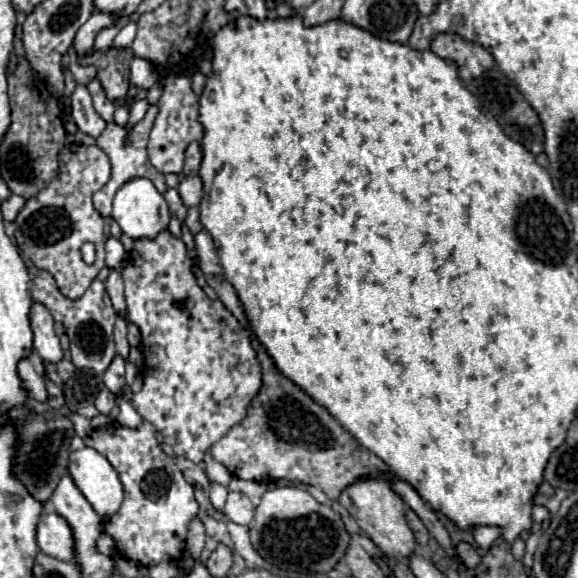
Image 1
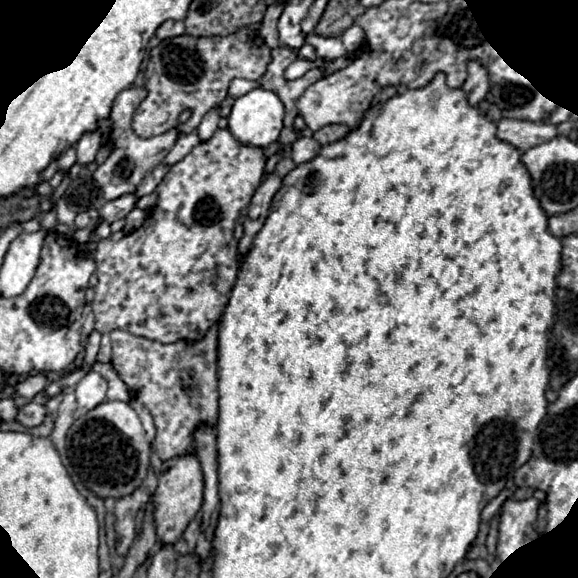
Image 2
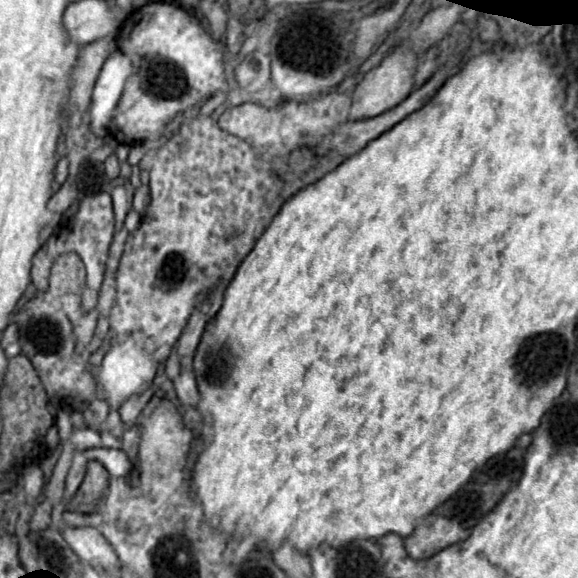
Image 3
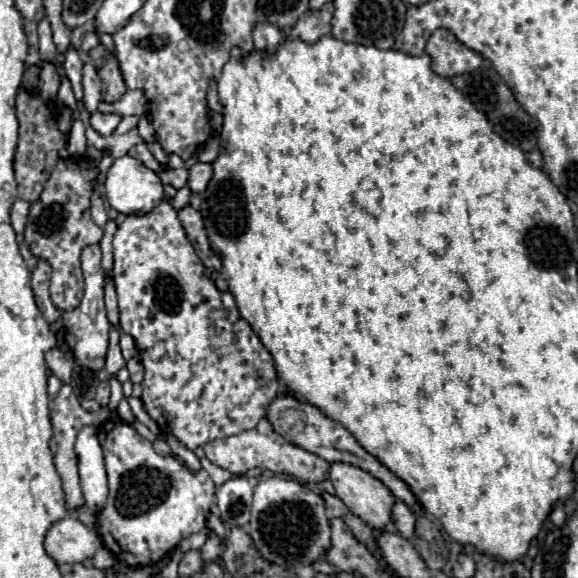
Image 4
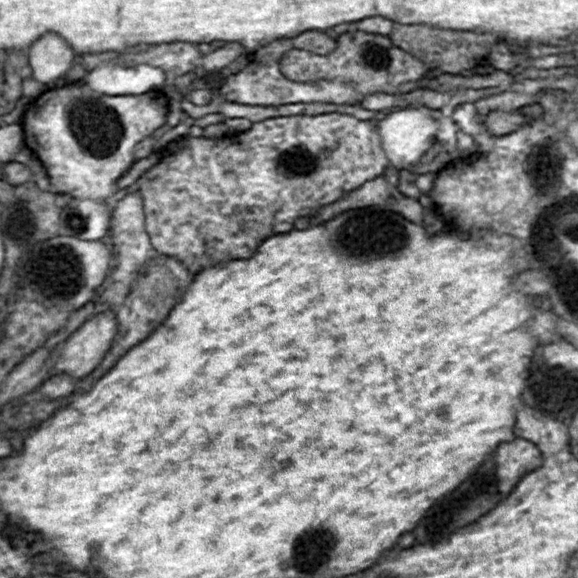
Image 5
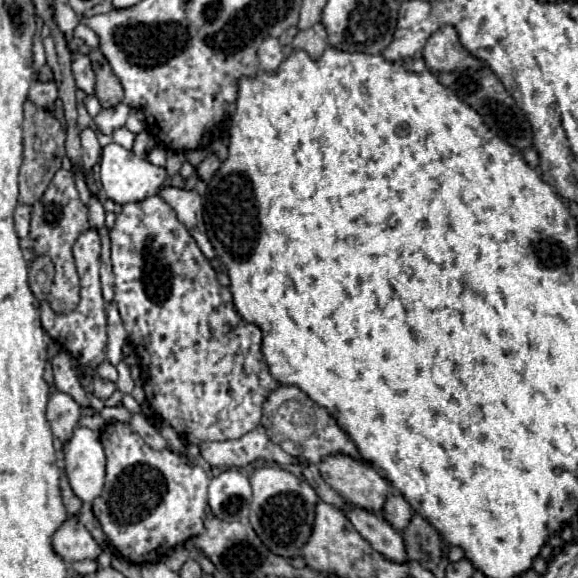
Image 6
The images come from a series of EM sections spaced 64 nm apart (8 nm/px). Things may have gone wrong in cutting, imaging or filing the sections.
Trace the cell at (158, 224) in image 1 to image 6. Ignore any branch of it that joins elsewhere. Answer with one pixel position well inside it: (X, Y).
(127, 179)

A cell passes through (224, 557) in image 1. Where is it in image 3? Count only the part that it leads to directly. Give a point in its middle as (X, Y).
(239, 1)

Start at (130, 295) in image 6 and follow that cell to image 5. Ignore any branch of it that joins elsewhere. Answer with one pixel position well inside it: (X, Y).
(205, 202)

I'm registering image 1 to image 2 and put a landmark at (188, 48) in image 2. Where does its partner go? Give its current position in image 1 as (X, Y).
(40, 209)

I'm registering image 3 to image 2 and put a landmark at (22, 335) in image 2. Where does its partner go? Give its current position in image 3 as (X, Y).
(170, 45)

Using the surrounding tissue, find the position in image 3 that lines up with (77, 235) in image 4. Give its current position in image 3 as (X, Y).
(72, 325)

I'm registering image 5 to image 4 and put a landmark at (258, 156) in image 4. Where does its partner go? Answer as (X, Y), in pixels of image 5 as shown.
(424, 266)

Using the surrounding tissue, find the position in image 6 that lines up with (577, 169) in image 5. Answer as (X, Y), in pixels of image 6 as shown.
(152, 8)

